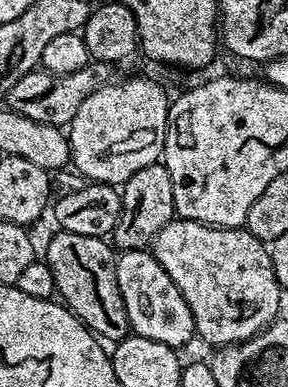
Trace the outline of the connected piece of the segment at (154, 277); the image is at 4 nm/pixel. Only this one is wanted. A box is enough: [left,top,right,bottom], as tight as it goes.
[115,250,196,350]

